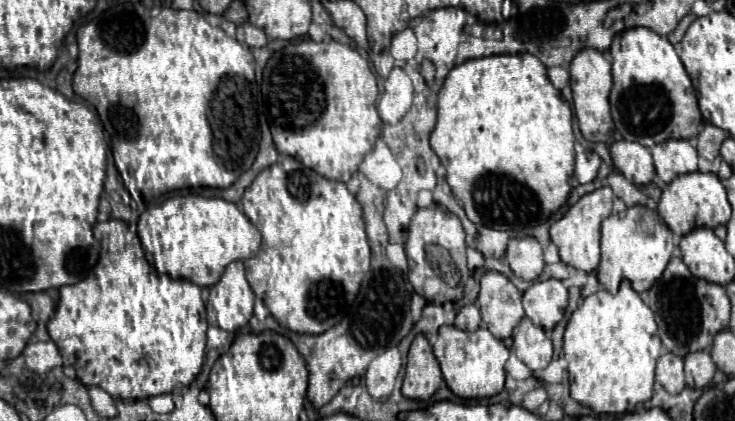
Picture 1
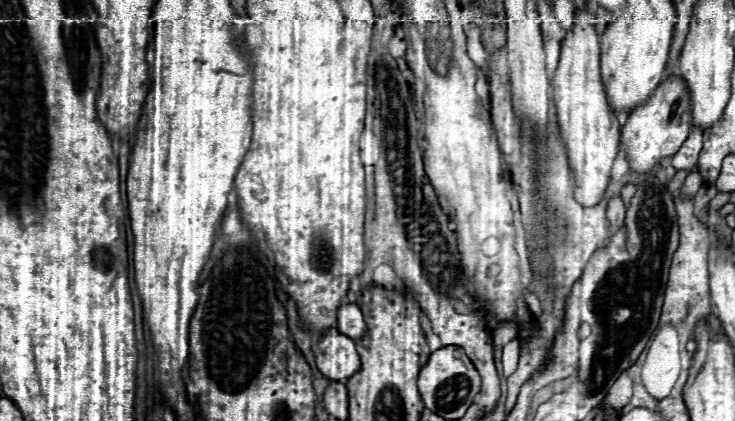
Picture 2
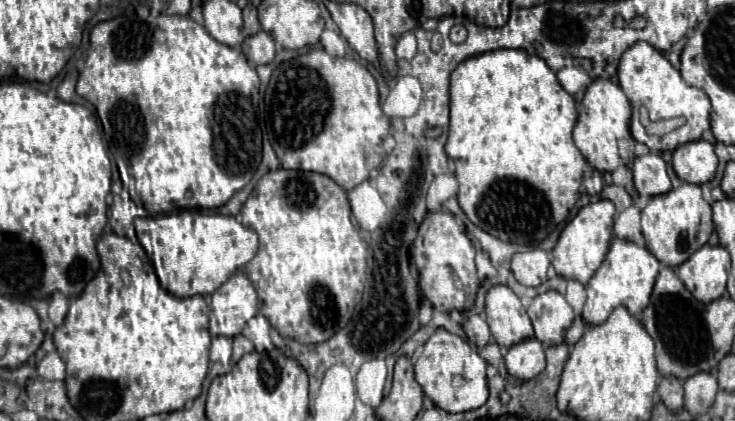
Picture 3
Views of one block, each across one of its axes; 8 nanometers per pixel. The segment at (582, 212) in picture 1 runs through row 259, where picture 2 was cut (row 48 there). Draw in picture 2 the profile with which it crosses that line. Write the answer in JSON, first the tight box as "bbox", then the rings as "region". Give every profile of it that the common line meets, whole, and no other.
{"bbox":[552,8,620,206],"region":[[[588,8],[576,12],[572,30],[562,40],[560,62],[552,78],[552,88],[560,134],[576,178],[574,196],[584,206],[590,206],[604,194],[608,186],[612,162],[616,158],[616,144],[620,144],[620,124],[606,100],[606,90],[600,78],[600,40]]]}

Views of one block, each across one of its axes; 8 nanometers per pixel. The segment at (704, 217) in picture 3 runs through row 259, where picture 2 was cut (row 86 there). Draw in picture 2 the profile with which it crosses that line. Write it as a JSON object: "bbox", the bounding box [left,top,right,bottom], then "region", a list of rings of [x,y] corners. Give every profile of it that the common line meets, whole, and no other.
{"bbox":[622,76,692,174],"region":[[[668,76],[664,82],[656,86],[652,96],[634,108],[628,116],[628,122],[622,126],[622,150],[630,162],[630,168],[636,174],[648,174],[656,168],[660,158],[674,156],[692,128],[690,116],[690,90],[682,76]]]}

